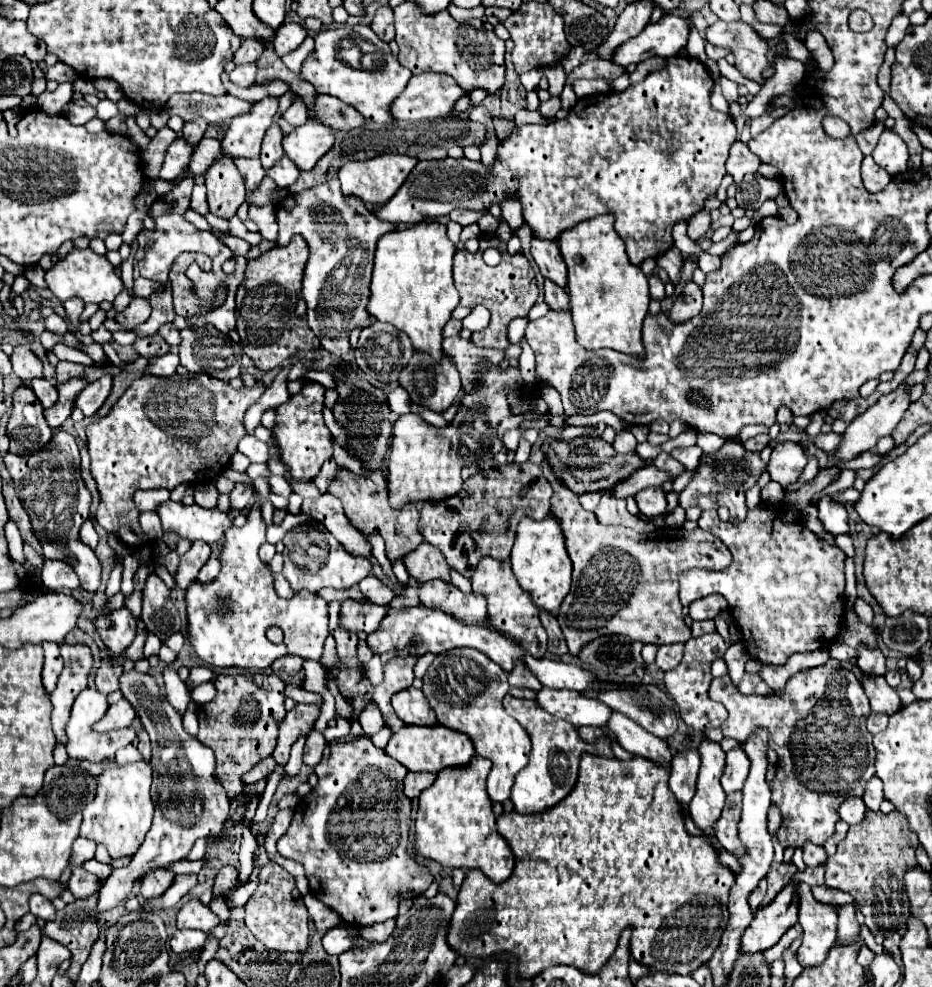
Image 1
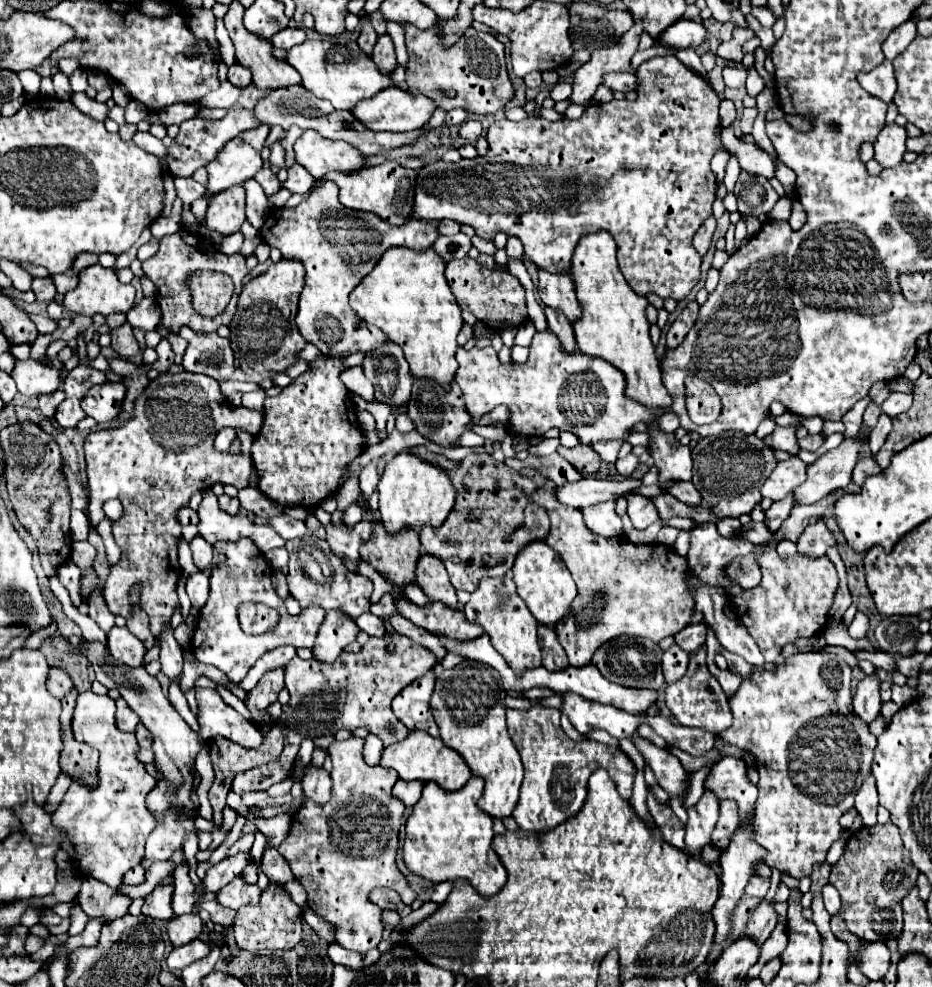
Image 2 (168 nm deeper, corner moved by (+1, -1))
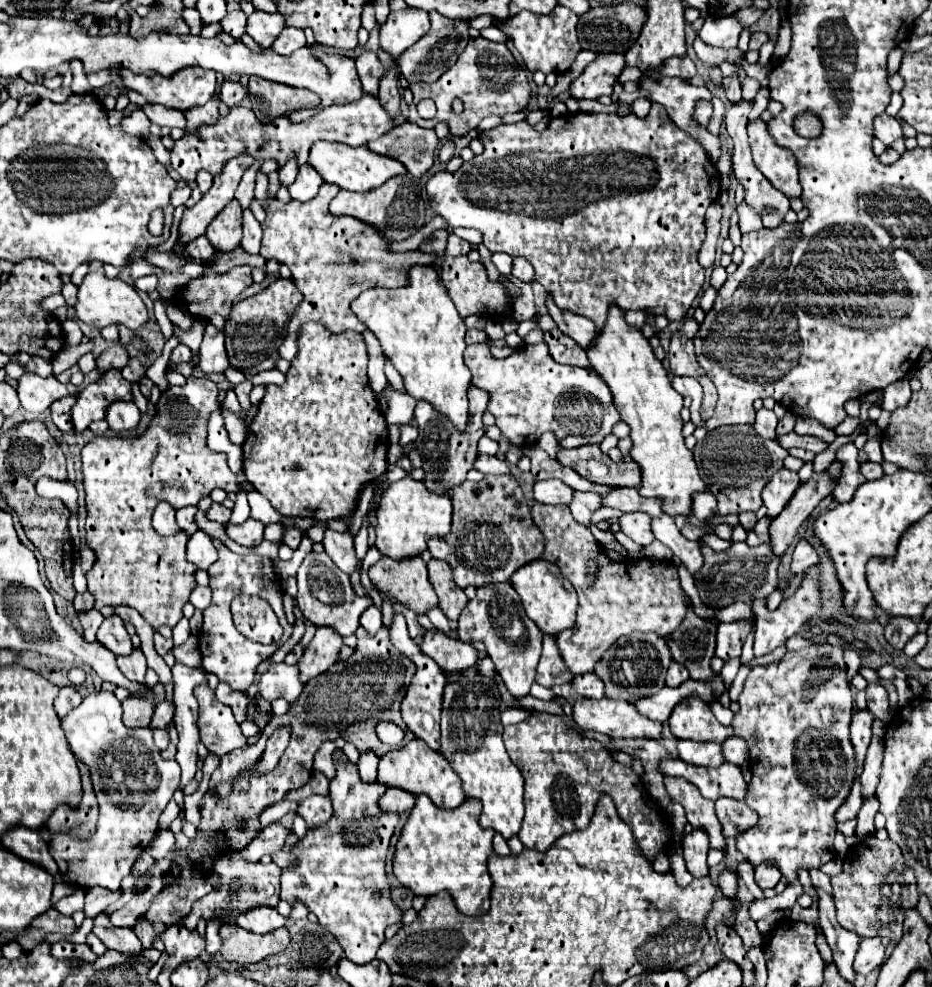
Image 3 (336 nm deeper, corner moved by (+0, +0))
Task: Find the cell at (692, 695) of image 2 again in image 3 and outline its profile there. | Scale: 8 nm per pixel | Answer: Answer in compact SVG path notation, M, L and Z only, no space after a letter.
M698 697L682 699L674 707L668 723L674 737L682 739L722 743L726 737L732 735L732 727L720 725L718 719L712 715L710 705Z

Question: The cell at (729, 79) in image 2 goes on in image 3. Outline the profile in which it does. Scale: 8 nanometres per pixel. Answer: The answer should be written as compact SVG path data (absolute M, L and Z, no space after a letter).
M768 41L764 43L759 50L758 64L766 66L769 64L770 59L773 55L776 41Z

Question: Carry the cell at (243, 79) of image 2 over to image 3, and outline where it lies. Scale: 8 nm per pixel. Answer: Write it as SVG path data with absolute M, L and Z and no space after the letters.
M224 81L220 85L220 97L228 107L240 105L246 95L248 95L248 89L240 81Z

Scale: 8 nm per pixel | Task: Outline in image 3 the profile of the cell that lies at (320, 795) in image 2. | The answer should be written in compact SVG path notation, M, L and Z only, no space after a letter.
M310 795L298 803L298 813L306 819L308 827L324 825L332 817L332 803L328 795Z

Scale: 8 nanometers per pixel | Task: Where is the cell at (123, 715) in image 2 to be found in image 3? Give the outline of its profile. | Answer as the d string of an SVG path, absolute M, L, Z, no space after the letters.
M128 697L126 701L122 701L122 709L124 709L124 715L122 715L124 725L134 729L134 727L148 727L154 707L148 701Z

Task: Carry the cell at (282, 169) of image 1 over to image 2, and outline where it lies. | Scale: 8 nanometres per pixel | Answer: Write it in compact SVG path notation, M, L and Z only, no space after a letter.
M293 164L283 186L285 186L287 190L291 190L293 194L305 194L305 192L311 190L313 182L315 182L315 178L313 178L301 164Z

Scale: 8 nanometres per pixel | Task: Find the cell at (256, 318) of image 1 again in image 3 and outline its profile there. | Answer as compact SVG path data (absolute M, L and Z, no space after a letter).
M278 277L272 285L268 285L258 295L238 301L232 307L232 313L224 327L230 365L244 373L258 373L258 371L274 369L280 359L278 347L286 339L288 321L300 303L302 303L302 293L296 289L296 283L292 279L282 279L282 277Z

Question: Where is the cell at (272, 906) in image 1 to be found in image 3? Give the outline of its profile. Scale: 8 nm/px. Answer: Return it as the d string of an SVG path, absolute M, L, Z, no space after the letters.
M222 925L220 929L222 935L222 957L226 961L238 963L238 965L250 965L258 963L268 955L276 955L286 949L290 943L290 933L288 927L276 929L272 933L252 933L248 929L242 929L240 925Z

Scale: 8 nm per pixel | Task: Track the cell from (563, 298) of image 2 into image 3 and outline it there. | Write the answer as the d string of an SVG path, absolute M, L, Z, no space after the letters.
M550 293L546 299L546 309L548 309L548 315L556 321L558 329L562 329L562 333L570 335L574 341L578 341L584 349L596 337L596 325L588 317L574 315L572 311L562 311L560 307L556 307Z

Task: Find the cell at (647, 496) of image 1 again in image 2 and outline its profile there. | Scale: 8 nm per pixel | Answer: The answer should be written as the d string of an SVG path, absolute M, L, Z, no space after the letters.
M631 494L627 496L627 516L631 518L631 524L633 528L637 530L645 530L649 524L653 524L659 514L657 514L657 508L653 506L653 502L645 496L637 496L637 494Z

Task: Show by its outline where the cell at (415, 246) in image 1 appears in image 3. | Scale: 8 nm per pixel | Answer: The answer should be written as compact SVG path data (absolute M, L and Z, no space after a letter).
M414 265L406 271L406 277L406 287L372 287L370 291L360 293L350 307L382 343L386 357L390 357L402 375L406 391L416 399L430 401L458 429L464 429L468 423L466 389L472 379L470 369L462 359L466 349L464 319L458 315L456 305L434 267Z

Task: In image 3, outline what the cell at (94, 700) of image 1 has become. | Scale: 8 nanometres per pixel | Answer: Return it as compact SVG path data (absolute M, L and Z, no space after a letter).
M96 691L88 695L78 709L70 711L62 719L62 727L70 745L70 751L76 757L82 757L82 761L90 767L92 781L94 781L94 791L98 797L100 805L100 819L96 825L96 831L90 835L90 839L74 839L66 831L58 831L52 835L50 843L50 855L60 867L60 873L66 875L74 885L80 885L82 889L90 887L106 887L106 889L120 889L122 877L126 877L138 859L138 855L148 847L148 843L154 839L158 831L158 817L164 811L166 803L170 801L172 793L176 791L180 783L180 769L178 763L164 761L160 757L158 747L152 741L152 731L150 729L126 729L122 723L122 705L116 699L114 693L106 691Z

